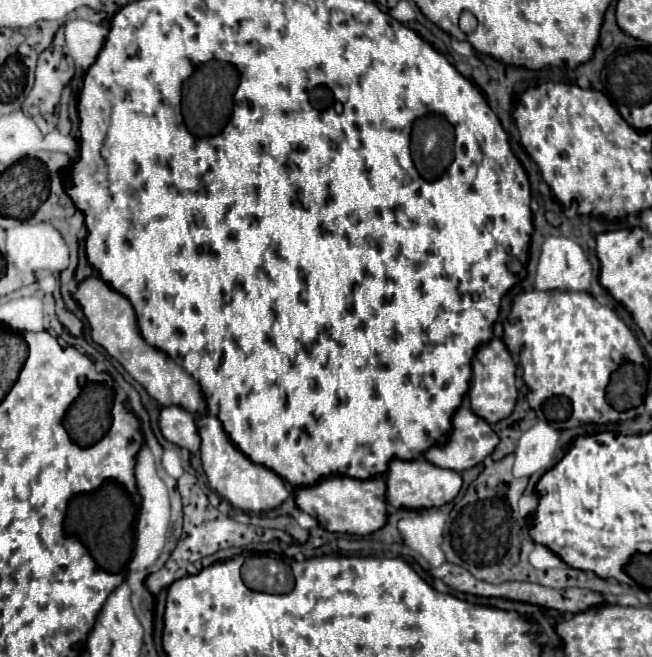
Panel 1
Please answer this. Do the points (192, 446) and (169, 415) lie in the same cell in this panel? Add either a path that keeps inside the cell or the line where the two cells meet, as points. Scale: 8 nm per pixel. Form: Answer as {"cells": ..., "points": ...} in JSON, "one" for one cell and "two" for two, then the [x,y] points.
{"cells":"one","points":[[189,423]]}

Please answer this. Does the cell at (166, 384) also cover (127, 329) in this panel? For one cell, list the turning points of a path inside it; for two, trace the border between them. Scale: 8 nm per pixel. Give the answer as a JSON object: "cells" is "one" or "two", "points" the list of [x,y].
{"cells":"one","points":[[164,384]]}

